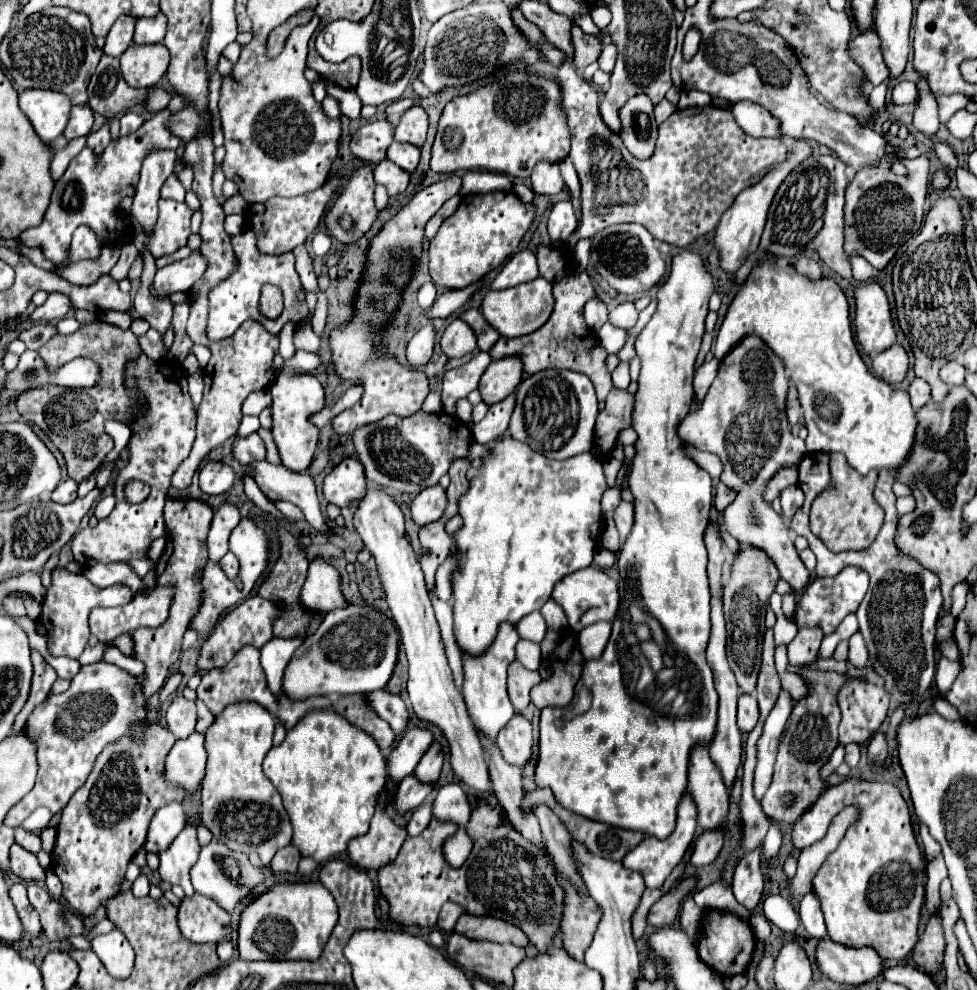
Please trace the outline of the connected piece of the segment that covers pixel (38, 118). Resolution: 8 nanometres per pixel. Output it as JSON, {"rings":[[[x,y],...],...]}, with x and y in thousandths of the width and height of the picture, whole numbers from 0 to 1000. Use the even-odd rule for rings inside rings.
{"rings":[[[24,91],[19,95],[19,109],[34,125],[38,137],[44,143],[54,143],[69,127],[73,103],[62,93]]]}

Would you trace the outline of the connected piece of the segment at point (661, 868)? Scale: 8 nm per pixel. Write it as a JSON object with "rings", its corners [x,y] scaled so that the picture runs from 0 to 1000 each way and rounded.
{"rings":[[[699,804],[699,808],[695,810],[695,820],[693,820],[693,834],[689,838],[689,842],[681,848],[675,848],[675,846],[668,846],[668,844],[662,844],[656,853],[652,853],[640,867],[638,867],[638,875],[644,877],[644,879],[650,879],[650,881],[656,881],[658,889],[660,889],[660,895],[662,897],[677,897],[679,891],[683,889],[683,885],[687,883],[687,879],[699,869],[699,863],[701,859],[705,857],[707,848],[709,848],[709,842],[711,842],[711,812],[707,812],[707,808],[703,808]]]}

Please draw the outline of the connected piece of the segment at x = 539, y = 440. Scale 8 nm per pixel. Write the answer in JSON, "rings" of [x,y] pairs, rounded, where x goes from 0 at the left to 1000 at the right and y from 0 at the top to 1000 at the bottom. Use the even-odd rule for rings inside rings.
{"rings":[[[556,374],[539,380],[529,392],[529,410],[521,426],[521,438],[541,448],[566,465],[605,457],[605,440],[613,418],[607,386],[593,376],[584,374]]]}

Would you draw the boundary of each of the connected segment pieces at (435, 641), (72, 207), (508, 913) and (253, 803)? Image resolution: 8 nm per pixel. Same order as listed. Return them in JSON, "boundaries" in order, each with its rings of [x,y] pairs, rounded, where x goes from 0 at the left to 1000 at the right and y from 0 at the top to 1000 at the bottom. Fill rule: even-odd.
{"boundaries":[[[[378,493],[376,501],[367,507],[361,529],[363,529],[363,535],[367,537],[374,554],[382,560],[382,564],[386,568],[386,578],[388,578],[388,586],[394,594],[398,616],[402,620],[402,626],[410,634],[412,655],[415,655],[417,667],[419,667],[417,699],[419,699],[425,723],[433,729],[445,731],[451,737],[451,741],[455,743],[455,747],[460,752],[462,776],[472,790],[476,790],[490,802],[505,800],[501,776],[498,776],[498,768],[496,768],[496,758],[482,731],[482,725],[476,715],[476,707],[474,707],[472,699],[466,697],[466,691],[464,691],[464,681],[458,671],[455,651],[453,651],[453,644],[449,638],[449,630],[445,626],[441,606],[437,602],[431,570],[421,554],[419,545],[415,543],[410,513],[392,495]]],[[[165,111],[159,119],[150,121],[142,131],[126,137],[120,145],[112,145],[105,158],[101,160],[101,166],[97,166],[97,156],[89,147],[73,162],[67,176],[56,184],[52,206],[44,218],[44,224],[40,228],[28,230],[19,240],[26,248],[40,248],[48,263],[54,267],[64,267],[69,263],[73,238],[77,230],[83,226],[89,226],[91,230],[97,230],[97,234],[103,238],[105,246],[112,246],[114,238],[112,234],[128,234],[130,222],[124,220],[122,204],[126,198],[138,196],[138,188],[142,184],[144,166],[155,152],[179,152],[183,147],[183,139],[175,137],[175,133],[169,133],[171,117],[175,117],[173,111]]],[[[492,812],[484,816],[482,826],[476,834],[478,842],[486,851],[484,861],[480,869],[472,877],[462,877],[453,867],[453,851],[466,842],[466,830],[449,830],[447,826],[441,826],[439,834],[425,846],[417,846],[406,863],[406,867],[398,873],[394,873],[388,879],[388,899],[400,913],[400,927],[412,935],[429,935],[429,937],[445,937],[449,919],[455,911],[468,911],[478,917],[480,923],[492,923],[492,925],[511,925],[515,929],[523,929],[529,937],[535,937],[535,941],[541,945],[541,952],[550,956],[552,962],[558,962],[564,954],[566,943],[572,941],[572,927],[576,921],[576,899],[572,897],[564,871],[558,869],[523,832],[515,832],[511,828],[511,816]]],[[[241,709],[220,725],[220,729],[210,739],[212,758],[212,778],[206,790],[206,830],[212,834],[220,848],[228,851],[232,857],[249,863],[263,863],[269,873],[275,873],[281,861],[298,851],[298,830],[290,816],[288,804],[275,786],[269,782],[269,766],[277,758],[281,737],[281,725],[261,709]]]]}

